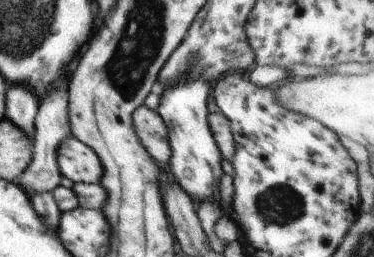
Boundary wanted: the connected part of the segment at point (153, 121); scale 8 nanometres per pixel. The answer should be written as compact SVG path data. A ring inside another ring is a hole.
M143 105L139 109L135 109L131 119L133 119L135 133L137 133L139 141L143 143L143 147L147 149L147 153L155 161L168 163L172 151L167 137L166 123L161 115Z

